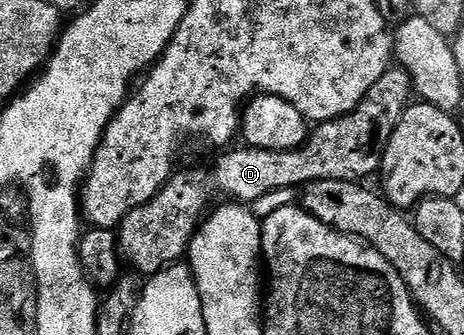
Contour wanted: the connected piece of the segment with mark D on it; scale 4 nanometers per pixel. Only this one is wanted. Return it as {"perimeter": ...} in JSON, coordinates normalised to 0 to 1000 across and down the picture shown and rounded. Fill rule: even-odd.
{"perimeter":[[[845,197],[828,227],[813,233],[813,245],[804,245],[795,281],[761,331],[728,346],[724,358],[681,367],[651,442],[554,448],[515,436],[509,454],[468,469],[448,501],[379,510],[328,597],[313,603],[313,615],[295,615],[295,627],[259,663],[252,684],[259,767],[272,785],[276,776],[291,797],[284,803],[300,818],[332,818],[392,779],[448,630],[446,606],[453,597],[472,603],[487,591],[539,615],[550,594],[584,570],[636,567],[672,549],[677,537],[789,540],[789,525],[806,513],[810,522],[819,510],[830,436],[888,299],[881,221],[858,197]]]}

